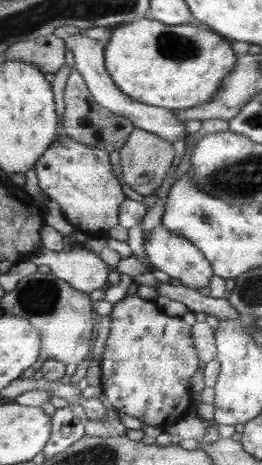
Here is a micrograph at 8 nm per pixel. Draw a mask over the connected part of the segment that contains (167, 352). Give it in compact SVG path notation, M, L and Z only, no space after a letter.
M133 290L113 305L110 318L109 336L100 360L101 386L109 403L119 412L135 417L148 426L175 424L193 405L189 379L202 366L191 337L192 327L179 316L165 315L155 302L137 297Z

